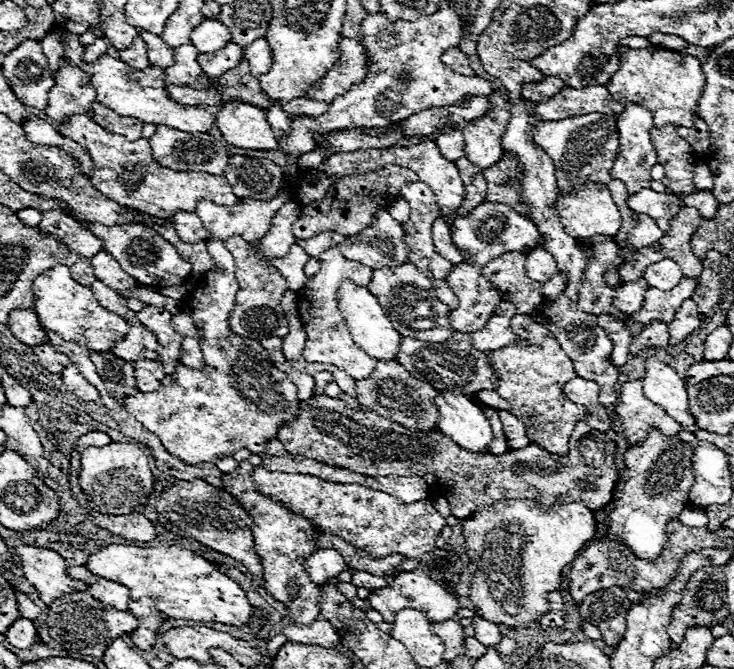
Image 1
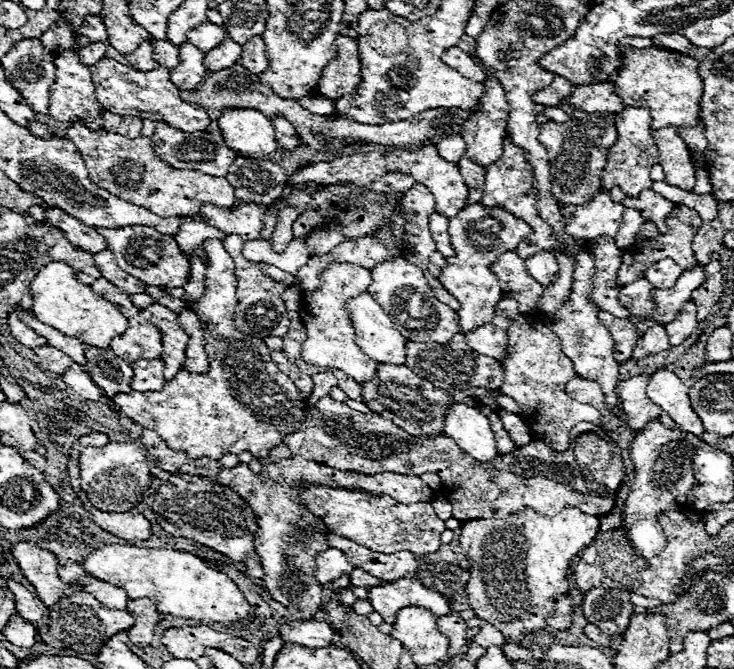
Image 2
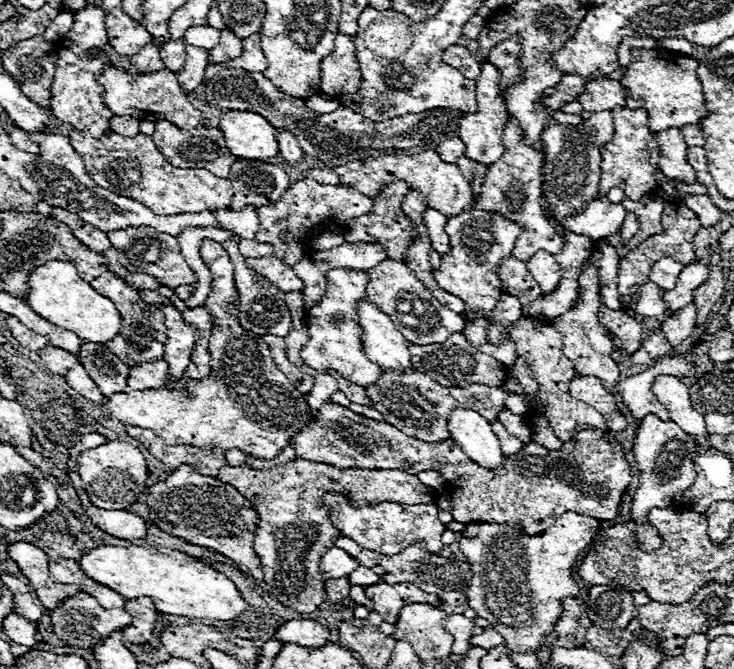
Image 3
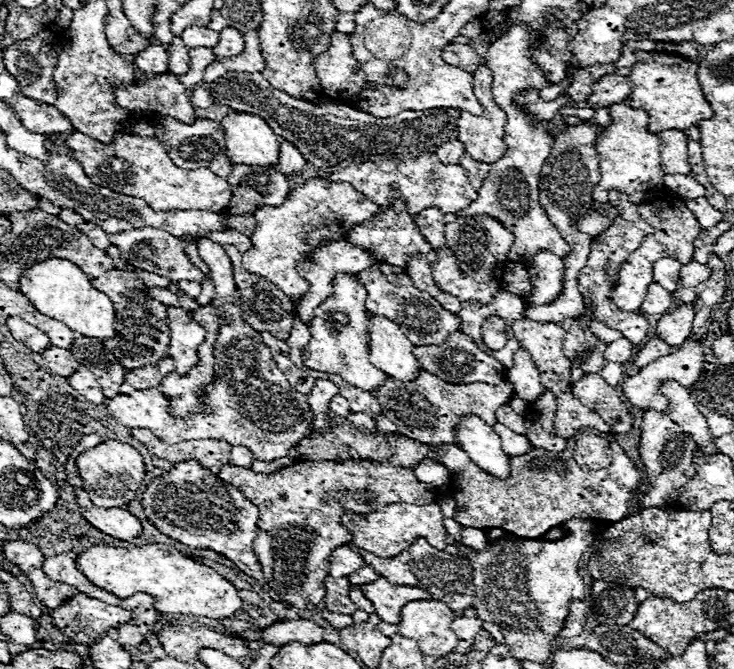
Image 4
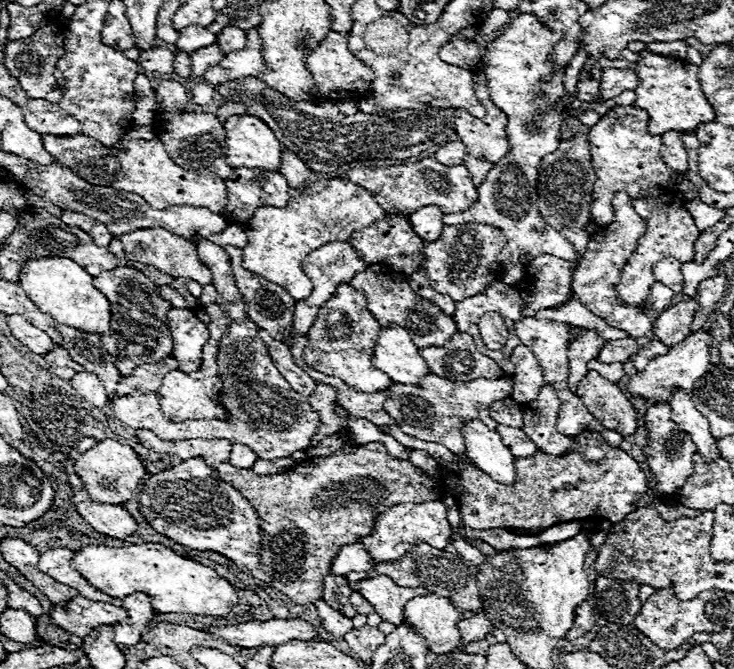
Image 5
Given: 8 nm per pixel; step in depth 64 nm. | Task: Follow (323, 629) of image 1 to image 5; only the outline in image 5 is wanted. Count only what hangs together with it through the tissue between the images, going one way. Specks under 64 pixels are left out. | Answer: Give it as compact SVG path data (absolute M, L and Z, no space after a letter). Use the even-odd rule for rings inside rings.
M274 618L270 622L248 622L238 626L204 626L206 632L242 646L242 648L258 648L258 646L280 646L288 640L314 640L318 636L316 626L306 620L282 620Z

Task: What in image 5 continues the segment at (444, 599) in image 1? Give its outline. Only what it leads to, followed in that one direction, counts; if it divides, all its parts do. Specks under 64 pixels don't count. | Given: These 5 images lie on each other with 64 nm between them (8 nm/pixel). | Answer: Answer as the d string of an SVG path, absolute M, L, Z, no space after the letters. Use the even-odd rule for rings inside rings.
M378 574L378 576L370 578L370 580L358 582L356 590L374 606L376 614L382 620L392 622L396 626L402 622L406 602L412 600L414 596L428 594L428 590L422 590L422 588L398 586L388 576L382 576L382 574Z

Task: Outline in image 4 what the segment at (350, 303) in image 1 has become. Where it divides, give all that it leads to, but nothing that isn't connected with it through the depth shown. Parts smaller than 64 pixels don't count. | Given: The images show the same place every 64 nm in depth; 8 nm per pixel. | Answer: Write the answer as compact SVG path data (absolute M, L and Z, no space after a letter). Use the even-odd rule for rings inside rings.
M368 316L370 362L396 380L412 380L422 368L412 354L412 344L392 320L384 316Z

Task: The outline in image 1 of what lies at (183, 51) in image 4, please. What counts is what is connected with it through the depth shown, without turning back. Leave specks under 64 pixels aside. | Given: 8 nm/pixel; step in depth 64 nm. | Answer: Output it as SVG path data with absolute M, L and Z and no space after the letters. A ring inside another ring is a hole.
M140 30L140 38L144 38L144 42L148 46L148 60L152 62L152 66L168 68L174 64L174 50L168 48L160 36Z

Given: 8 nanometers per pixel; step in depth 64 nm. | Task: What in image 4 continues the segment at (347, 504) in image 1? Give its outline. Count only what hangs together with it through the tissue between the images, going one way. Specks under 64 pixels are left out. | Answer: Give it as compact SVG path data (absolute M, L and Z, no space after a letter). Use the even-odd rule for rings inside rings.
M436 502L432 504L388 504L376 512L368 512L368 514L354 514L354 512L344 512L342 516L342 524L350 530L352 534L352 542L380 558L392 558L400 552L404 552L416 538L424 538L428 540L430 546L444 550L446 542L446 528L442 524L442 512L440 506Z

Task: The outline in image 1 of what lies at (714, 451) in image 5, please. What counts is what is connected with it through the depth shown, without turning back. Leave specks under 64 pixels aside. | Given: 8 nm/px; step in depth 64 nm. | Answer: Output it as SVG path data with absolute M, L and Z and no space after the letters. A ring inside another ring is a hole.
M656 356L646 360L646 374L642 378L644 394L662 406L676 422L686 426L690 432L696 432L698 426L688 412L688 394L686 382L672 370L668 364L660 362Z

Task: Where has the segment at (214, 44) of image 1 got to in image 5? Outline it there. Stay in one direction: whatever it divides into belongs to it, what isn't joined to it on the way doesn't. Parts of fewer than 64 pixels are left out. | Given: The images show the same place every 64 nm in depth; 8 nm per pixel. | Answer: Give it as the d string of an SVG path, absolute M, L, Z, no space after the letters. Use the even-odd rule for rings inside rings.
M186 26L184 30L180 30L180 38L176 40L176 46L184 52L194 52L198 48L210 46L216 42L216 34L210 32L208 28L202 26Z

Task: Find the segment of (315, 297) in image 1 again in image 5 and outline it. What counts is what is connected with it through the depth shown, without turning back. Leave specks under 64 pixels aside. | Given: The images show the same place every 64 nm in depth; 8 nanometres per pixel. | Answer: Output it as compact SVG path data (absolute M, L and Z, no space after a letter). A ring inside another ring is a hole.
M340 284L336 296L320 306L320 314L308 332L308 344L304 348L304 362L318 372L338 376L354 390L380 392L392 384L392 380L372 366L372 348L378 334L378 322L366 308L366 296L350 284Z

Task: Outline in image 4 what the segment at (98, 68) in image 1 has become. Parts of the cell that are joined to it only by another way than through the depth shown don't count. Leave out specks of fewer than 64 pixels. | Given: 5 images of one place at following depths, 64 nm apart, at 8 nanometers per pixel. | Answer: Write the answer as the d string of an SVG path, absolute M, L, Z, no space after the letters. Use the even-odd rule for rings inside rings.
M164 72L164 74L158 74L154 78L148 78L144 82L134 82L132 86L124 86L124 84L116 84L114 86L114 102L116 106L128 110L130 114L146 114L146 116L152 116L152 118L158 118L158 116L172 116L176 118L178 122L184 122L184 124L192 124L196 120L196 110L190 102L190 96L188 96L188 90L178 82L178 78L170 72Z

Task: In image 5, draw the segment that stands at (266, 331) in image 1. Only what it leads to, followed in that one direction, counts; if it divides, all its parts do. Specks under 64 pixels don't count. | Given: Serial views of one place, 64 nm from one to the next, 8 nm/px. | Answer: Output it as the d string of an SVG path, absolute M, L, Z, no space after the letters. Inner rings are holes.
M224 246L230 262L232 262L232 272L236 278L236 286L240 290L240 294L244 294L244 302L246 302L246 312L252 318L252 322L256 322L258 328L268 330L272 338L282 340L290 334L292 328L292 316L294 316L294 300L292 296L288 296L288 292L284 292L280 286L276 286L274 282L268 282L266 278L248 272L246 268L242 268L242 250L236 246Z

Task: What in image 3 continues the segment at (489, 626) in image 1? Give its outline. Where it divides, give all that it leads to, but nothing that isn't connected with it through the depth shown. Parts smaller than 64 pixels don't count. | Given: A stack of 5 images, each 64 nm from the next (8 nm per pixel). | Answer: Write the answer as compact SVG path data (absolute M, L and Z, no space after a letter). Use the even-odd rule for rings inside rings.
M490 626L490 628L484 628L482 634L472 636L472 644L474 644L474 646L480 646L480 648L484 648L484 650L490 650L490 648L494 648L494 646L504 644L504 638Z

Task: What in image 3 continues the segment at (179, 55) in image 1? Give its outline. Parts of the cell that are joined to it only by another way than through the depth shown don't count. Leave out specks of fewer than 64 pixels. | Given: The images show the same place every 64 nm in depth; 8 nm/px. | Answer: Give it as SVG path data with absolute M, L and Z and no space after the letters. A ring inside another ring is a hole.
M186 46L184 70L176 72L176 80L184 86L184 92L196 90L204 82L204 72L208 66L208 52L196 46Z

